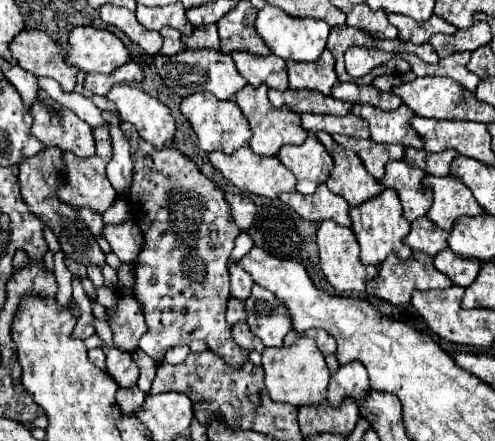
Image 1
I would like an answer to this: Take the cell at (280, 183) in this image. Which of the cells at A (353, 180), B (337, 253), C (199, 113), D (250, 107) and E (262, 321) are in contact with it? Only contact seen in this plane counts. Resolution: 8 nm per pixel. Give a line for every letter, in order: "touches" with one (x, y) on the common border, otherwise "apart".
A: apart
B: apart
C: touches (227, 153)
D: touches (259, 155)
E: apart

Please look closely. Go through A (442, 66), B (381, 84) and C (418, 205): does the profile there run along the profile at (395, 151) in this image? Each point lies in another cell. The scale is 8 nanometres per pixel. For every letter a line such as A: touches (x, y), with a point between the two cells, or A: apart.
A: apart
B: apart
C: touches (387, 164)

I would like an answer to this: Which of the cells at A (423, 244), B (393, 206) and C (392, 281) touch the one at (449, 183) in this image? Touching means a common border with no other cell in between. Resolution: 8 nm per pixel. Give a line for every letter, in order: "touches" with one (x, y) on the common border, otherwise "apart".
A: touches (436, 223)
B: apart
C: apart

